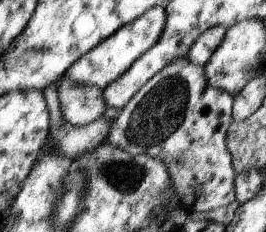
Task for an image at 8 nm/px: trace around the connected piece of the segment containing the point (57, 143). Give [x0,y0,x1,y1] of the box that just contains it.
[42,82,114,160]

